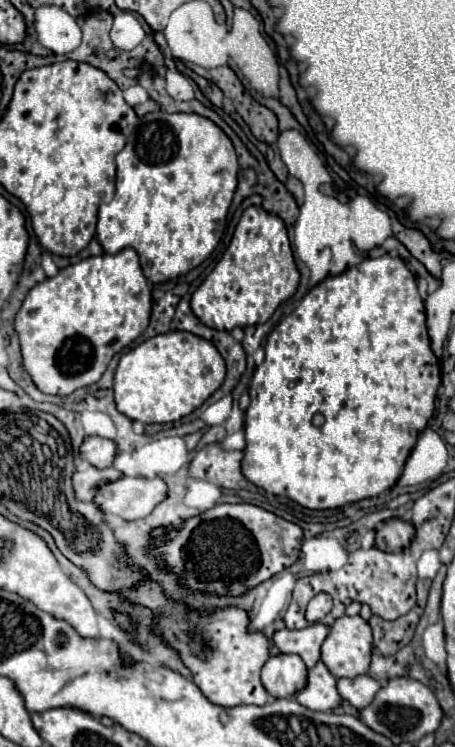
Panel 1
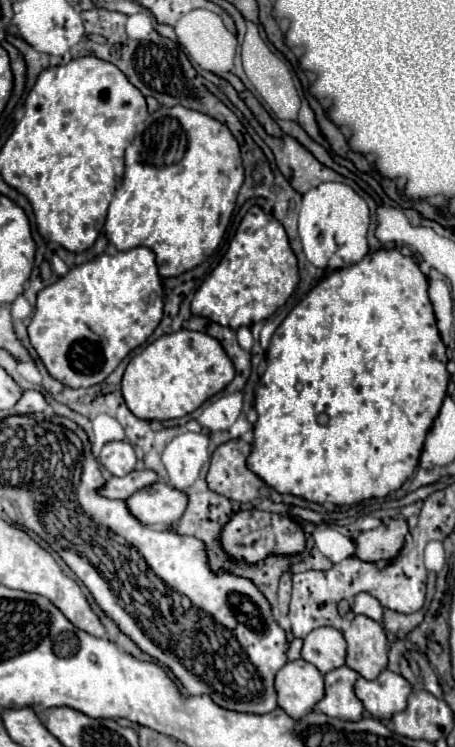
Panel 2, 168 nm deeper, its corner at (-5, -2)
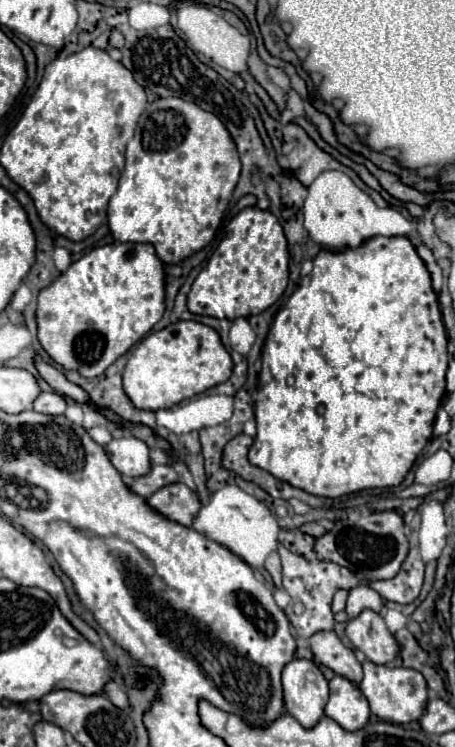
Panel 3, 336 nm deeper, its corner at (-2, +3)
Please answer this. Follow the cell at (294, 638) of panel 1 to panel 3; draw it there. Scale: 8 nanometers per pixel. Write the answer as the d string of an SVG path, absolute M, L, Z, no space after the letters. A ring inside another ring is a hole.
M321 631L311 637L311 651L317 663L327 665L337 675L343 675L355 683L363 679L363 667L355 651L345 647L333 631Z

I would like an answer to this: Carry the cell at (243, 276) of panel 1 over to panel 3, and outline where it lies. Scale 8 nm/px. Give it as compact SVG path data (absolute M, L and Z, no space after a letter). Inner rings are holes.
M247 207L225 227L223 241L191 285L187 307L195 315L209 315L229 321L259 315L283 295L287 279L289 251L277 217L271 211Z

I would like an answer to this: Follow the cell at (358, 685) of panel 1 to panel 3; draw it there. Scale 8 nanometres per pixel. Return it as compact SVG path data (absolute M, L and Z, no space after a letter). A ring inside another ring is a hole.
M369 659L363 661L363 671L365 671L365 677L359 683L359 689L367 697L373 715L377 715L387 723L397 723L397 725L419 721L419 715L423 715L423 707L427 707L427 697L429 697L427 681L423 679L423 675L419 675L419 671L377 665L377 663L371 663Z

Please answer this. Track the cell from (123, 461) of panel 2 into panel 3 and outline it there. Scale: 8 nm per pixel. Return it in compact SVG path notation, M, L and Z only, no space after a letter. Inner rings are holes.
M129 435L129 437L113 439L109 445L105 445L105 451L113 467L125 477L147 475L147 471L151 469L149 447L137 437Z

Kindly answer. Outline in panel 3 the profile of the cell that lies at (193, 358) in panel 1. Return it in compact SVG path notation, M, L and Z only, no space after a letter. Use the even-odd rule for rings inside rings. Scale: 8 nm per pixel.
M177 321L161 331L149 333L137 345L137 349L129 357L125 371L123 371L123 389L137 409L159 411L159 409L169 409L169 407L181 403L183 399L195 397L219 383L225 383L231 377L231 369L233 369L231 355L223 347L219 333L215 329L211 329L203 323L197 323L197 321Z

